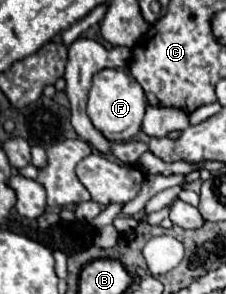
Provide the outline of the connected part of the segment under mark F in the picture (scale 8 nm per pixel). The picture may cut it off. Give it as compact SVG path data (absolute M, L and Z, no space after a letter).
M105 68L93 76L93 84L89 90L87 102L87 116L91 118L93 126L113 142L131 140L139 130L145 114L145 92L139 82L127 72L127 68Z

